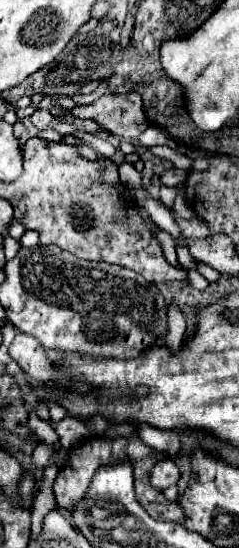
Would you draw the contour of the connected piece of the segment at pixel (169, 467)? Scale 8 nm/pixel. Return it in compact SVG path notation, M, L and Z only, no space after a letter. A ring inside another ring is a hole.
M173 459L159 461L151 471L151 485L155 489L167 489L169 485L175 485L179 481L179 469Z

